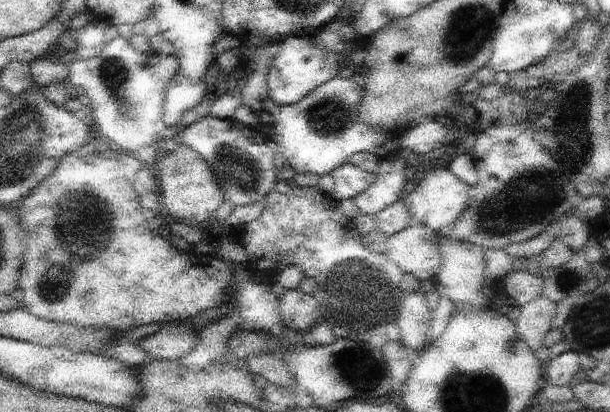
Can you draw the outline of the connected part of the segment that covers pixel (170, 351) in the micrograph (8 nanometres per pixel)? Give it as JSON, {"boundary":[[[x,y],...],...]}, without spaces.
{"boundary":[[[192,322],[165,325],[137,341],[153,359],[178,360],[191,353],[198,342],[200,327]]]}

